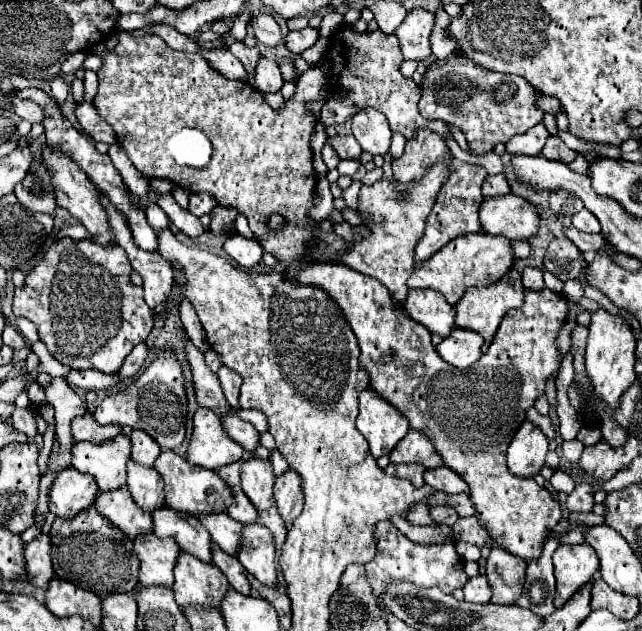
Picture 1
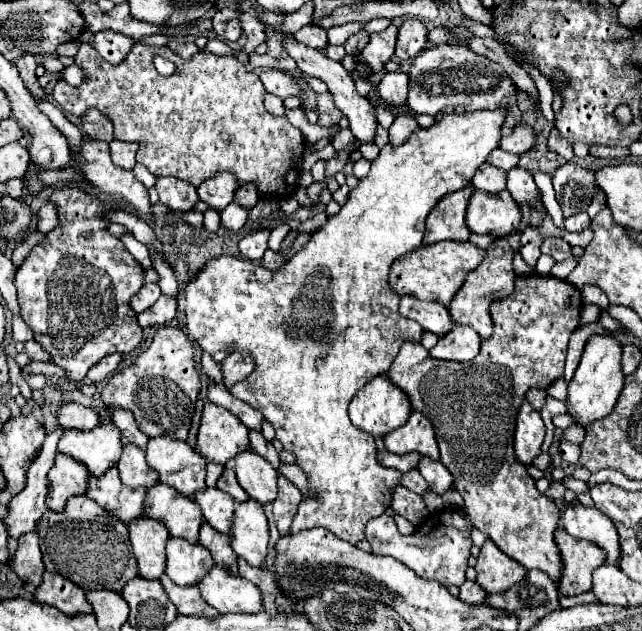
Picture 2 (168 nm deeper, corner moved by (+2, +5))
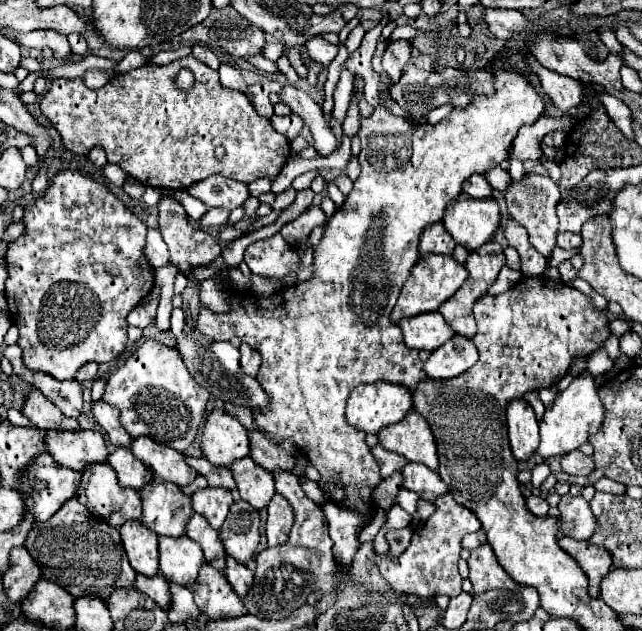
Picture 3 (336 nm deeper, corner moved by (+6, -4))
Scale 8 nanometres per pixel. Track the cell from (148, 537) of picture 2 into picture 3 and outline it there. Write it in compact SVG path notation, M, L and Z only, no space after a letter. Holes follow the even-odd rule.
M128 521L120 529L122 545L134 571L148 577L158 573L158 535L140 521Z

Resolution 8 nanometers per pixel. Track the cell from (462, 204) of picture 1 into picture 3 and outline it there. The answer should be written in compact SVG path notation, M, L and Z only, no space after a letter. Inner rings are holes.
M442 223L430 225L422 237L420 237L420 255L428 255L428 253L440 253L440 255L452 255L452 249L456 247L454 239L450 237L450 233L444 229Z

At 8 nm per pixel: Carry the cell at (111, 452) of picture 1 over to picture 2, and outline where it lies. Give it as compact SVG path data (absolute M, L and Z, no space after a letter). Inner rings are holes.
M100 424L100 428L94 428L90 432L64 430L58 448L62 454L68 454L74 460L86 464L92 476L102 476L120 460L120 430L114 424Z

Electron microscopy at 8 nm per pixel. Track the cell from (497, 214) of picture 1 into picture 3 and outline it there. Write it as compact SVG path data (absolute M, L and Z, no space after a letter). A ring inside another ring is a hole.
M460 193L444 211L442 225L452 239L468 251L488 243L498 229L500 209L492 197L472 199Z

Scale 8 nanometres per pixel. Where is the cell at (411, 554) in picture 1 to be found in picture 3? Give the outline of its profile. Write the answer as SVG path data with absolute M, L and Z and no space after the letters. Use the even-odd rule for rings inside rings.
M450 493L438 497L434 503L436 503L434 515L430 515L424 521L424 525L418 531L414 531L410 547L396 561L386 557L376 557L382 577L398 593L414 593L420 597L436 597L436 595L454 597L462 593L462 577L458 573L460 541L466 533L478 531L482 525L478 517L468 507L456 503ZM402 561L416 561L416 563L402 563Z

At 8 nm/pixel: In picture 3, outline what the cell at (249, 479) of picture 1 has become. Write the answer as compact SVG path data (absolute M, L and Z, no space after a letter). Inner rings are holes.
M250 457L234 461L230 465L232 477L236 481L238 493L244 501L248 501L254 509L264 509L274 497L274 477L266 469L260 469Z

